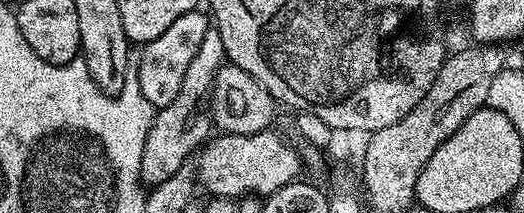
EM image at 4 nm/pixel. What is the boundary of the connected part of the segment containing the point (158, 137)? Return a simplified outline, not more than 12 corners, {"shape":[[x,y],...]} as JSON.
{"shape":[[211,26],[154,113],[142,155],[147,185],[168,182],[207,143],[210,93],[227,58]]}

